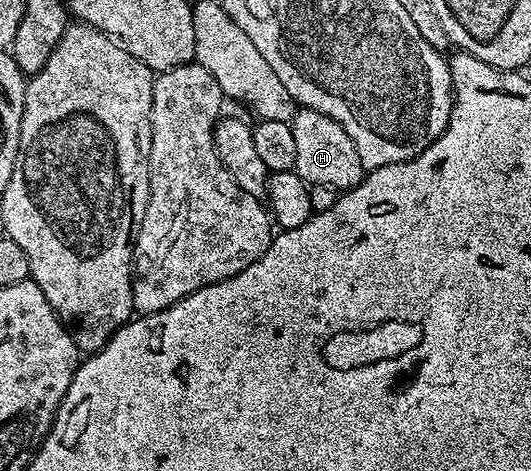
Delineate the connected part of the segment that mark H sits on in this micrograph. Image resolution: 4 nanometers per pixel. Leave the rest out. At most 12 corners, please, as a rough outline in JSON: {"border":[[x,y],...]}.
{"border":[[300,108],[289,124],[294,172],[346,191],[365,170],[341,123]]}

